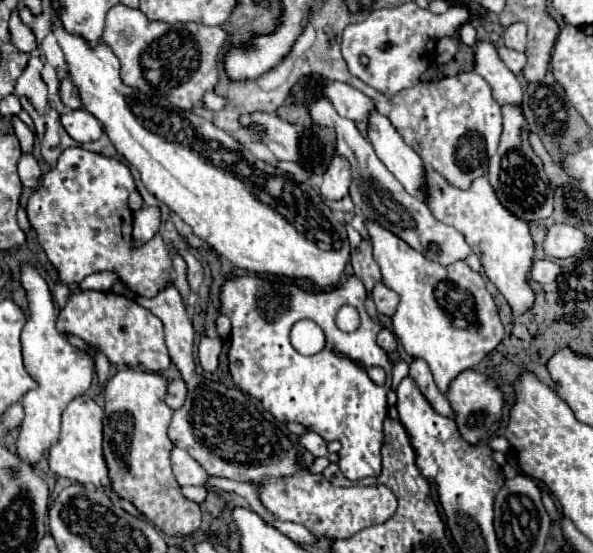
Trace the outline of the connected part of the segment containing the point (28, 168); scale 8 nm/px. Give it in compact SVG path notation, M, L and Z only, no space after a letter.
M21 155L17 169L19 169L19 179L21 179L23 187L35 187L39 183L41 169L33 155Z

